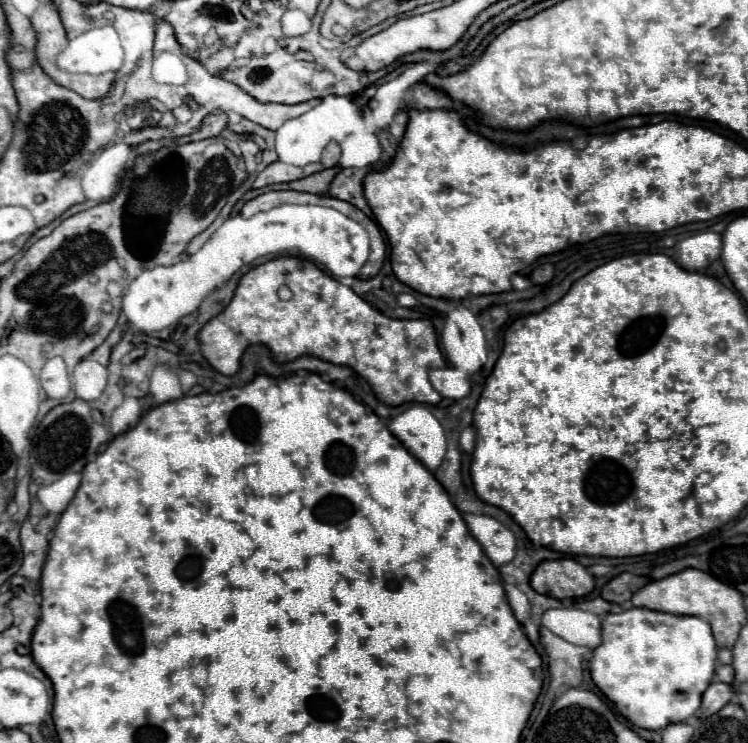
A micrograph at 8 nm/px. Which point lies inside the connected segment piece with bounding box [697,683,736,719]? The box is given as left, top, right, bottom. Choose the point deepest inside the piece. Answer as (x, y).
(718, 694)

